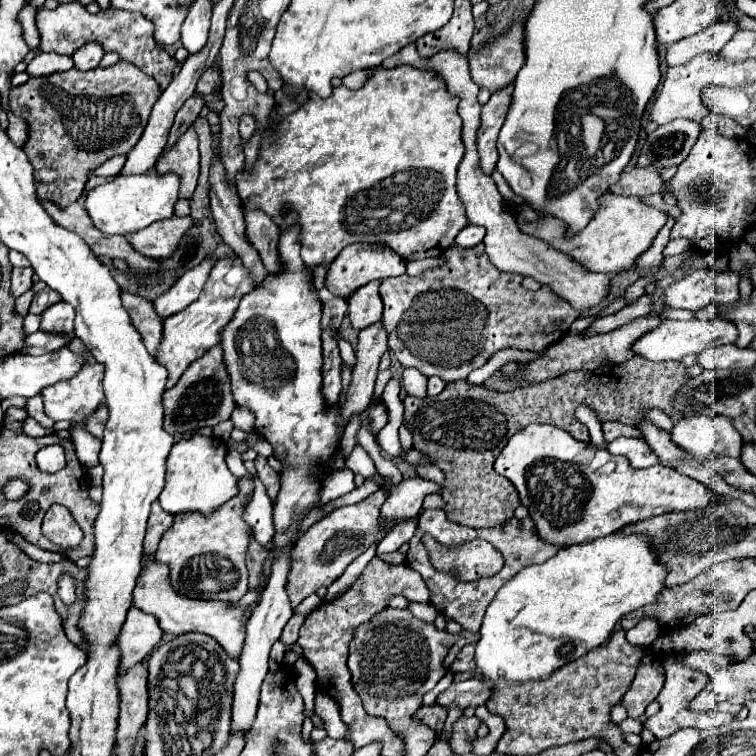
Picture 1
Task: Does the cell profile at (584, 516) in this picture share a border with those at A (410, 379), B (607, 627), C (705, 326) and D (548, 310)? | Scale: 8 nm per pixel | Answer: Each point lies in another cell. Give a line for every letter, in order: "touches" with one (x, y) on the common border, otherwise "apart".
A: apart
B: touches (593, 539)
C: apart
D: apart

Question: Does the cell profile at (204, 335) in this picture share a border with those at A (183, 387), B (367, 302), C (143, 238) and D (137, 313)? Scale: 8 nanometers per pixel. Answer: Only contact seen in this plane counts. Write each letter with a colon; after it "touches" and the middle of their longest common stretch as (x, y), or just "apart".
A: touches (191, 362)
B: apart
C: apart
D: touches (161, 337)

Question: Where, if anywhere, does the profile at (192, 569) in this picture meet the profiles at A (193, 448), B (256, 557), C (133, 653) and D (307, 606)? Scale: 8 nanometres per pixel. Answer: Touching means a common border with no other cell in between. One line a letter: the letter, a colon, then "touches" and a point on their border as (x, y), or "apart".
A: touches (215, 507)
B: touches (244, 560)
C: apart
D: apart

